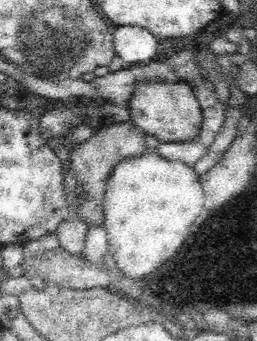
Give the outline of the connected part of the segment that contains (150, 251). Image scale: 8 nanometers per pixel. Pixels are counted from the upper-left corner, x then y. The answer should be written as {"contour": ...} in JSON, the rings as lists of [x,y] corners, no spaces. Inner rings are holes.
{"contour":[[[154,151],[126,158],[107,182],[103,227],[117,268],[133,280],[148,279],[186,241],[188,229],[204,213],[204,191],[193,166],[169,161]]]}

